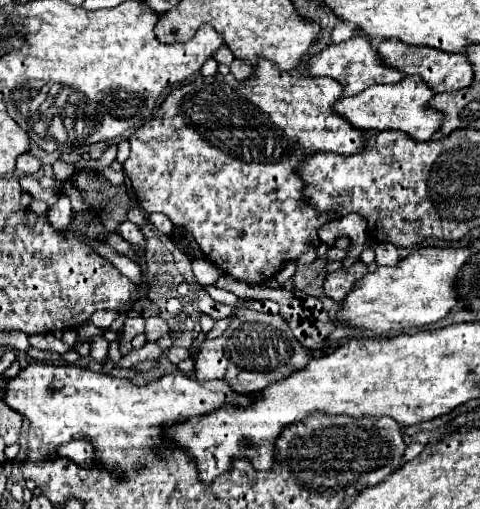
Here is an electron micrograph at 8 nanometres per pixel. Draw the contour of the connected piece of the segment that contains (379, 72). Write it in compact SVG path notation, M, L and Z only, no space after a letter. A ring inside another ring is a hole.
M361 35L343 43L329 45L321 53L313 55L309 59L309 73L313 77L331 77L343 83L343 97L357 95L375 83L399 83L405 77L401 75L401 71L393 71L393 67L385 67L385 63L377 59L377 51L373 51L373 43L369 43L369 39L361 39Z

